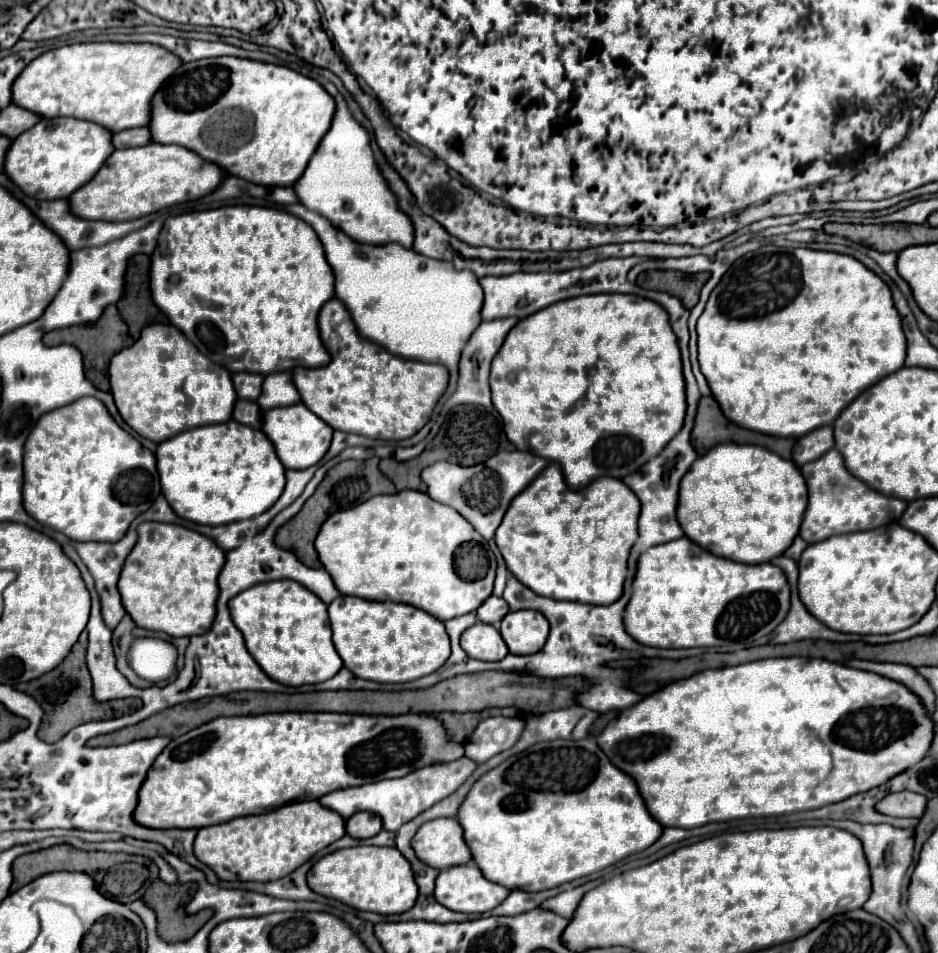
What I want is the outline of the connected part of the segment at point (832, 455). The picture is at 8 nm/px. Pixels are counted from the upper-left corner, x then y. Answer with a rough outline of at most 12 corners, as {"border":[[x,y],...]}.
{"border":[[836,449],[800,467],[808,507],[800,537],[898,521],[906,501],[876,493]]}

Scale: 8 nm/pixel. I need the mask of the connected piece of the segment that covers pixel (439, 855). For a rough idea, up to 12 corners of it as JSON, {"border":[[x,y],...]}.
{"border":[[456,819],[424,823],[412,847],[436,869],[466,865],[472,853]]}

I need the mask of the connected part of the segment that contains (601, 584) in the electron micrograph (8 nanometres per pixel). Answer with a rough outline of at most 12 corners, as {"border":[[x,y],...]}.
{"border":[[550,463],[496,545],[542,597],[622,597],[640,501]]}

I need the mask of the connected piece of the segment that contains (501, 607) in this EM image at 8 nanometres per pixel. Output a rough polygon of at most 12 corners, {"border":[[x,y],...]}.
{"border":[[490,595],[476,611],[478,621],[498,625],[508,613],[502,597]]}

